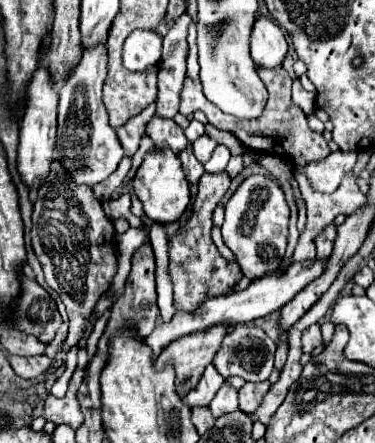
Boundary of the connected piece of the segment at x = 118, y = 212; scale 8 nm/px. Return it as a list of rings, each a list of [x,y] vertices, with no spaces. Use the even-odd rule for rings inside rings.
[[[124,193],[118,199],[110,199],[108,203],[104,203],[106,207],[106,215],[108,217],[124,217],[130,227],[140,227],[140,219],[130,211],[130,195]]]

